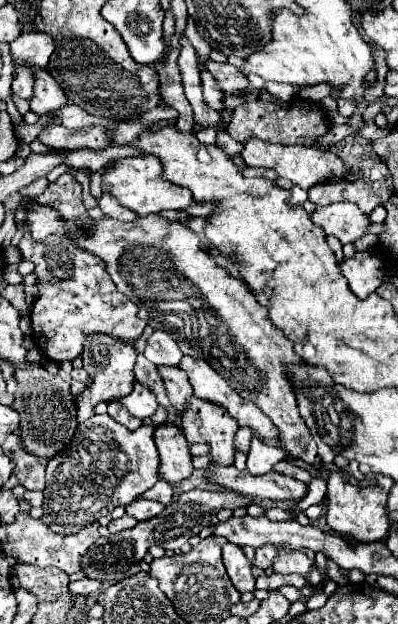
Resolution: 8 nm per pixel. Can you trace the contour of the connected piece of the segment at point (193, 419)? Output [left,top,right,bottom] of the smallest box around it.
[180,397,238,463]

